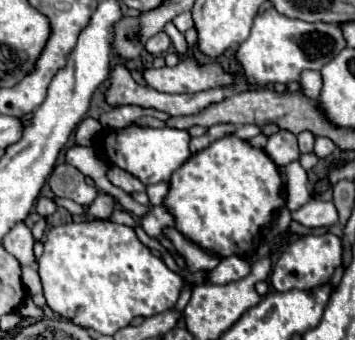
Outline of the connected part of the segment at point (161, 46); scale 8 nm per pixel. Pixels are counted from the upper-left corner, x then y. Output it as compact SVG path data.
M159 32L147 40L145 48L149 54L163 54L169 50L169 46L171 46L171 38L165 32Z

